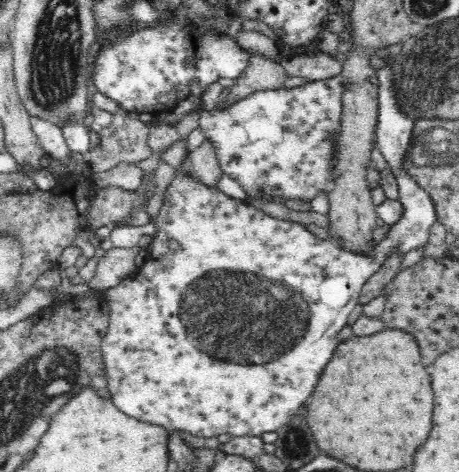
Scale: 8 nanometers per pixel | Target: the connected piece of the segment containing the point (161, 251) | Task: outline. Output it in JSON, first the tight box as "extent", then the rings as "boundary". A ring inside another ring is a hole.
{"extent":[101,56,437,437],"boundary":[[[394,56],[382,57],[382,61],[384,65],[375,71],[377,122],[374,135],[378,149],[397,181],[399,200],[404,204],[402,220],[392,225],[386,239],[378,243],[373,257],[366,258],[338,249],[333,241],[318,239],[297,222],[275,219],[244,200],[227,196],[218,189],[208,189],[183,173],[176,172],[174,179],[167,187],[163,205],[154,218],[154,223],[160,227],[160,232],[152,237],[151,249],[148,251],[144,264],[120,281],[116,287],[107,290],[107,303],[110,304],[109,328],[102,341],[101,351],[111,398],[120,411],[128,413],[130,417],[162,425],[169,431],[184,431],[198,437],[217,437],[223,433],[230,433],[233,436],[260,436],[266,431],[276,432],[281,425],[291,420],[294,413],[310,397],[322,369],[326,367],[334,349],[338,347],[338,333],[346,326],[348,315],[359,302],[362,287],[384,263],[388,251],[400,247],[401,251],[406,254],[411,250],[423,248],[428,243],[429,228],[437,221],[436,207],[428,192],[401,169],[401,159],[409,147],[410,132],[415,119],[410,114],[406,114],[398,102],[398,94],[394,90],[394,63],[392,63]]]}

